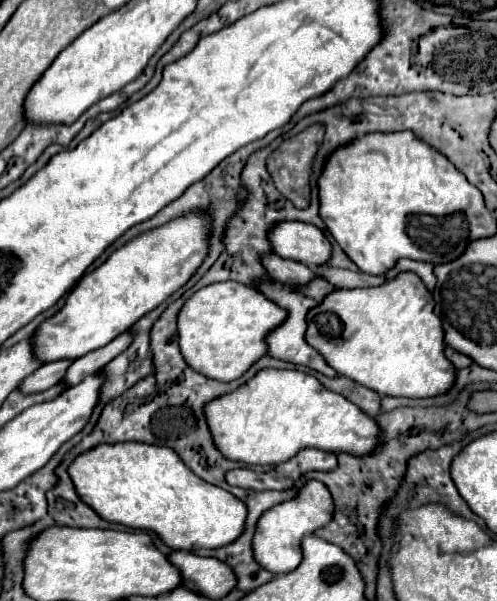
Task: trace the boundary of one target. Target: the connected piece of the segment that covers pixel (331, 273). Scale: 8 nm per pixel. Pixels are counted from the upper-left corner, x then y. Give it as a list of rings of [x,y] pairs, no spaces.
[[[329,264],[317,266],[315,274],[331,282],[335,288],[367,288],[367,286],[379,286],[385,282],[383,276],[371,276],[365,272],[351,272],[343,268],[333,268]]]

